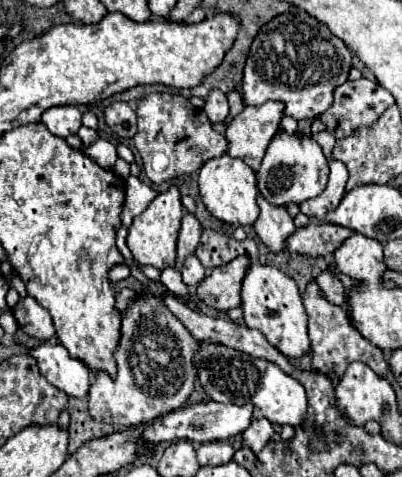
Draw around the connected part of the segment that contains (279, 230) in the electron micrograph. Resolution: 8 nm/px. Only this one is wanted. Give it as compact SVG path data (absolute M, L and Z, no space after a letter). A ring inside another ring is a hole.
M258 197L258 207L260 215L254 223L254 231L272 253L280 253L284 249L288 235L296 233L294 221L284 207L274 207L262 197Z

